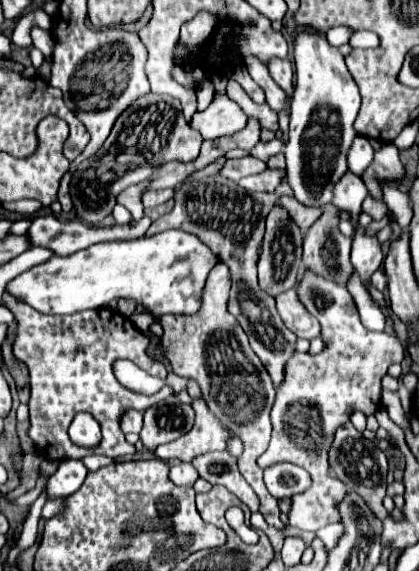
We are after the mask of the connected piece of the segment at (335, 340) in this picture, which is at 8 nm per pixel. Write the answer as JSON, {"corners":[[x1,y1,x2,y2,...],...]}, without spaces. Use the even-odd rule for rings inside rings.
{"corners":[[305,269,301,273,301,279,297,283,297,293,301,302,321,326,321,336,325,340,324,350,311,356,307,353,295,353,293,359,287,363,287,373,283,385,277,389,277,399,271,409,271,421,273,421,273,435,269,449,259,457,259,467,271,467,279,461,287,461,293,465,303,467,311,473,313,485,307,489,307,493,293,497,289,523,301,531,319,531,325,525,339,521,339,511,335,509,335,503,339,503,347,495,347,487,329,475,329,463,327,463,327,451,333,443,333,433,339,425,349,421,349,415,353,411,363,411,367,417,375,415,381,407,381,379,385,377,389,365,403,361,403,345,395,335,389,333,373,333,365,329,359,321,359,314,351,293,345,285,339,285,335,281,327,281,325,277,319,277,317,273,311,273]]}

